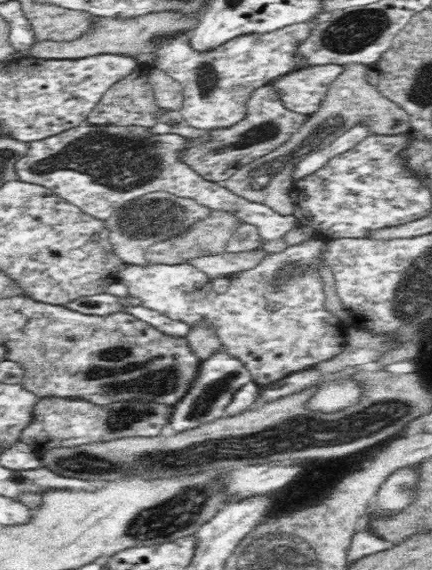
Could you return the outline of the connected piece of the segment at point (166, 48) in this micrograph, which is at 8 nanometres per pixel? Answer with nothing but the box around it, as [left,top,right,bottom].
[156,24,312,130]

